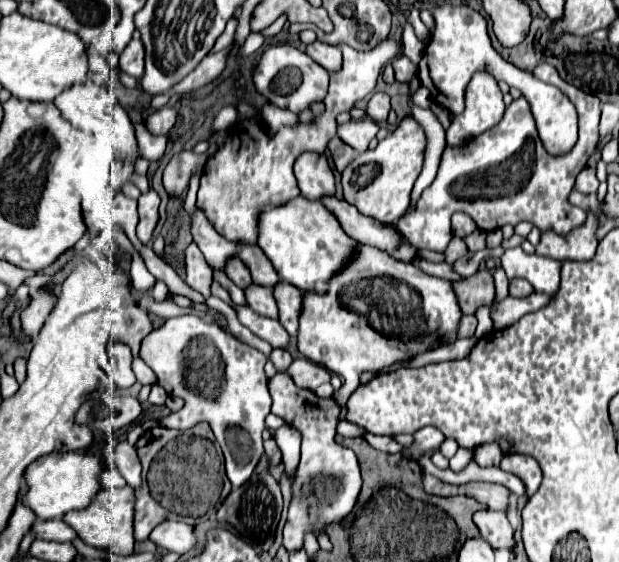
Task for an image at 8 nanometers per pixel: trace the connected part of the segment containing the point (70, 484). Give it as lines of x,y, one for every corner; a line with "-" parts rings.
59,452
59,454
47,454
43,458
37,458
37,462
33,462
31,468
27,468
27,472
25,472
25,484
29,486
25,502
27,502
27,506
31,506
31,510
37,514
39,520
63,518
71,510
83,510
95,500
95,494
99,494
99,490
103,488
101,486
101,472
103,470
105,470
103,458
95,456
95,454

